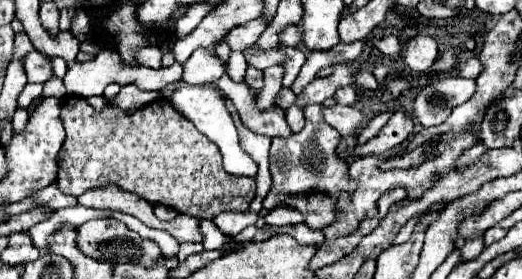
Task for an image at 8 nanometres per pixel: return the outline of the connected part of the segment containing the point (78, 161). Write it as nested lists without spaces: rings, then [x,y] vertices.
[[[76,96],[66,98],[64,128],[66,140],[58,154],[58,188],[64,194],[80,196],[86,190],[114,184],[124,192],[142,196],[150,204],[162,204],[200,220],[214,220],[220,212],[246,212],[256,196],[255,180],[224,172],[218,146],[210,144],[210,140],[206,140],[186,116],[174,110],[168,100],[156,100],[142,110],[128,114],[114,104],[106,104],[104,110],[94,110],[86,100],[78,100]]]

